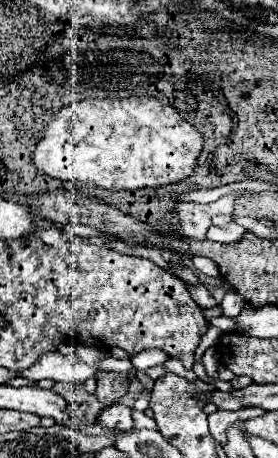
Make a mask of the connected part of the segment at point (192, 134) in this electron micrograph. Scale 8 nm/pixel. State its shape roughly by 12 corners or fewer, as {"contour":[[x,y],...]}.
{"contour":[[156,97],[90,99],[32,163],[110,191],[170,185],[202,135]]}

